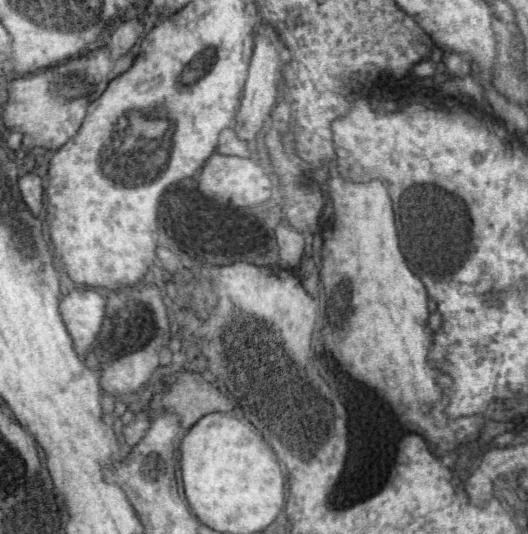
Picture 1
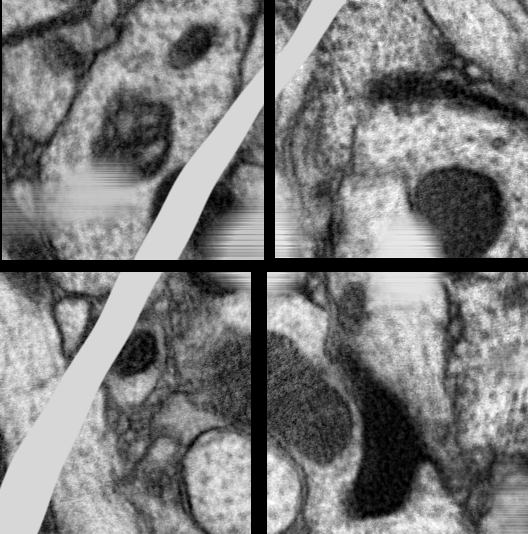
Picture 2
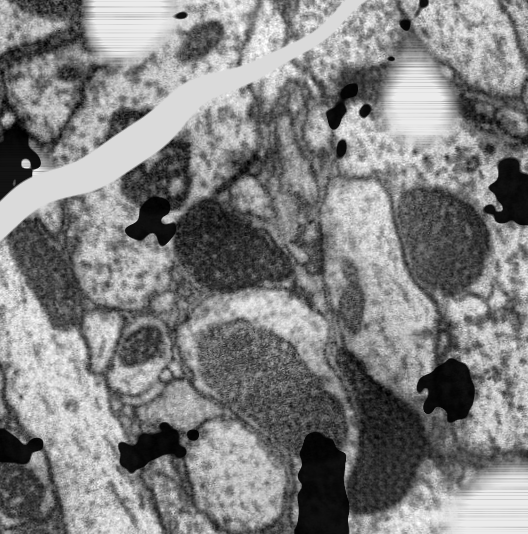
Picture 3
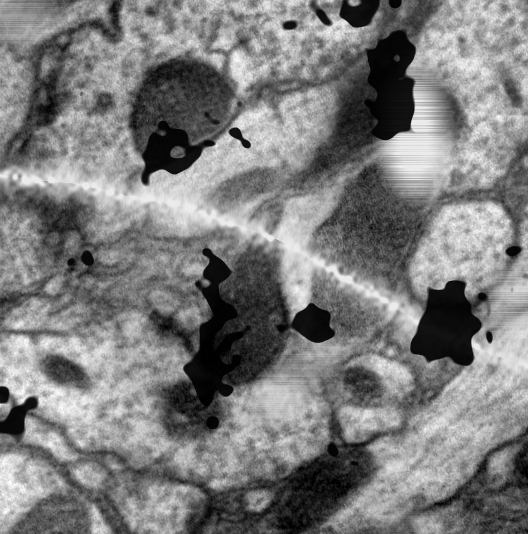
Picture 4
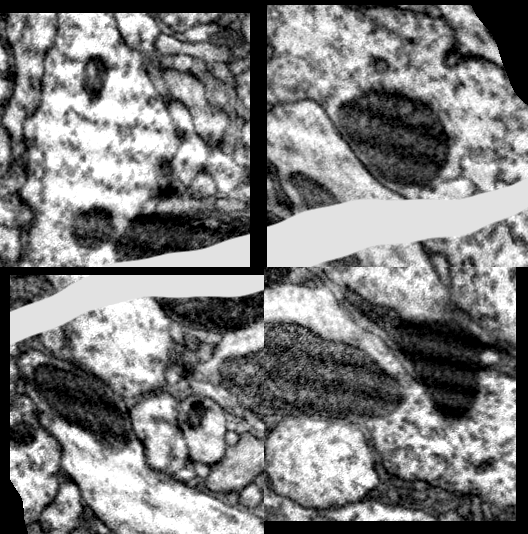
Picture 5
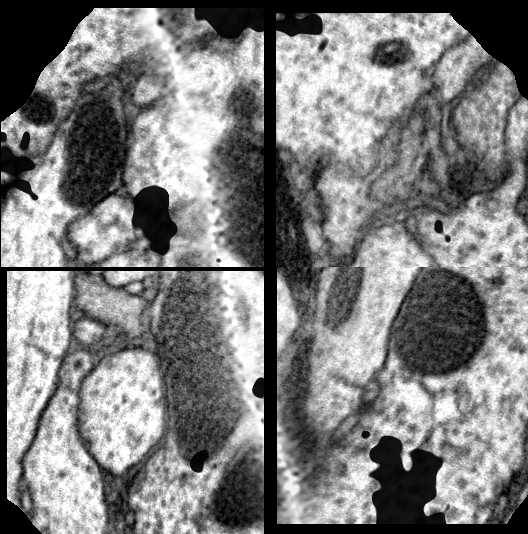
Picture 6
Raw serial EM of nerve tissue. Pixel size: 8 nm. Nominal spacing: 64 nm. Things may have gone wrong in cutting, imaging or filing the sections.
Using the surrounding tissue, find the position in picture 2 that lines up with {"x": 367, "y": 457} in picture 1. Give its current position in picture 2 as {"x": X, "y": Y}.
{"x": 381, "y": 472}

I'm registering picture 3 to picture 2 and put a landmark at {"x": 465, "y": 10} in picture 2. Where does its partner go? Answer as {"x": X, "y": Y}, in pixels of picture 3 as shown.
{"x": 439, "y": 7}

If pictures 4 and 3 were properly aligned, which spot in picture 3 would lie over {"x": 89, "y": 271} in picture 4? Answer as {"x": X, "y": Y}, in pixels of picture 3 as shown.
{"x": 309, "y": 97}

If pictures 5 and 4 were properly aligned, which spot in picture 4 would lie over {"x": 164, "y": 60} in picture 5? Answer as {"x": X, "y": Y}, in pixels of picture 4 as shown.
{"x": 64, "y": 296}

